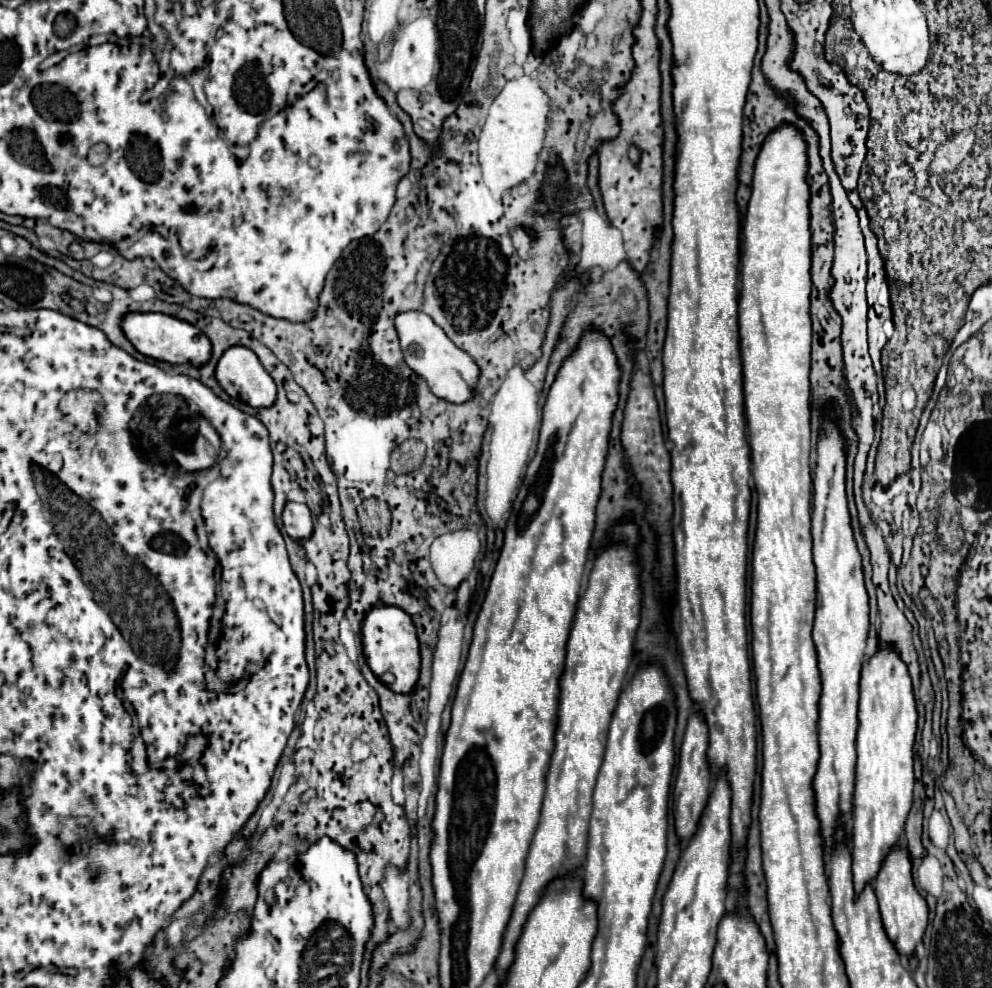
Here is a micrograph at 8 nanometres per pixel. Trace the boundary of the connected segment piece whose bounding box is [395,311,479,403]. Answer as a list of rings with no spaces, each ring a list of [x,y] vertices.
[[[401,311],[395,315],[395,329],[399,335],[405,363],[411,367],[413,373],[427,381],[429,389],[437,397],[451,403],[465,403],[467,399],[471,399],[479,377],[479,367],[443,333],[441,327],[433,323],[429,315],[425,315],[423,311]]]

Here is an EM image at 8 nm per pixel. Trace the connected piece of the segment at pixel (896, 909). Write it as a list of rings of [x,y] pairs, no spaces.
[[[901,843],[889,851],[889,859],[885,859],[885,867],[881,867],[881,875],[873,881],[873,889],[879,899],[879,911],[883,919],[883,927],[889,935],[889,939],[895,943],[897,951],[901,955],[911,955],[915,951],[915,945],[921,941],[925,927],[927,927],[927,901],[925,897],[917,891],[915,881],[913,881],[913,859]]]

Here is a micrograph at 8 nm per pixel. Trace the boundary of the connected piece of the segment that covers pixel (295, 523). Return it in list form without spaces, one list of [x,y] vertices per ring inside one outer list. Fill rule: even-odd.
[[[287,503],[283,509],[283,527],[287,531],[287,535],[295,541],[299,539],[307,539],[313,533],[313,515],[309,511],[307,505],[303,503]]]

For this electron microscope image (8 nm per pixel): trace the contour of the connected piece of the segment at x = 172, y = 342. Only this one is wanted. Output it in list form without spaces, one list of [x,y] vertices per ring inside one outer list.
[[[127,313],[121,321],[121,327],[125,337],[133,343],[133,347],[145,357],[167,363],[191,361],[193,365],[203,365],[211,357],[211,343],[201,329],[165,313]]]

